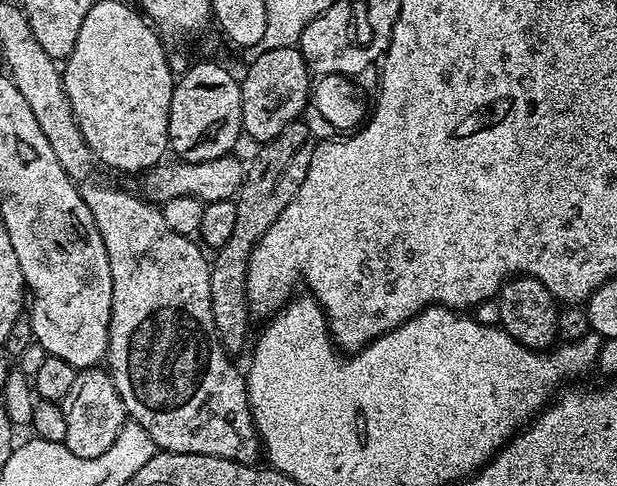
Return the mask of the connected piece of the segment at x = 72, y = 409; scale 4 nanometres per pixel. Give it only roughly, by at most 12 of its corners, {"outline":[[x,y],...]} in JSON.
{"outline":[[100,365],[77,370],[62,406],[78,457],[114,445],[122,397]]}

